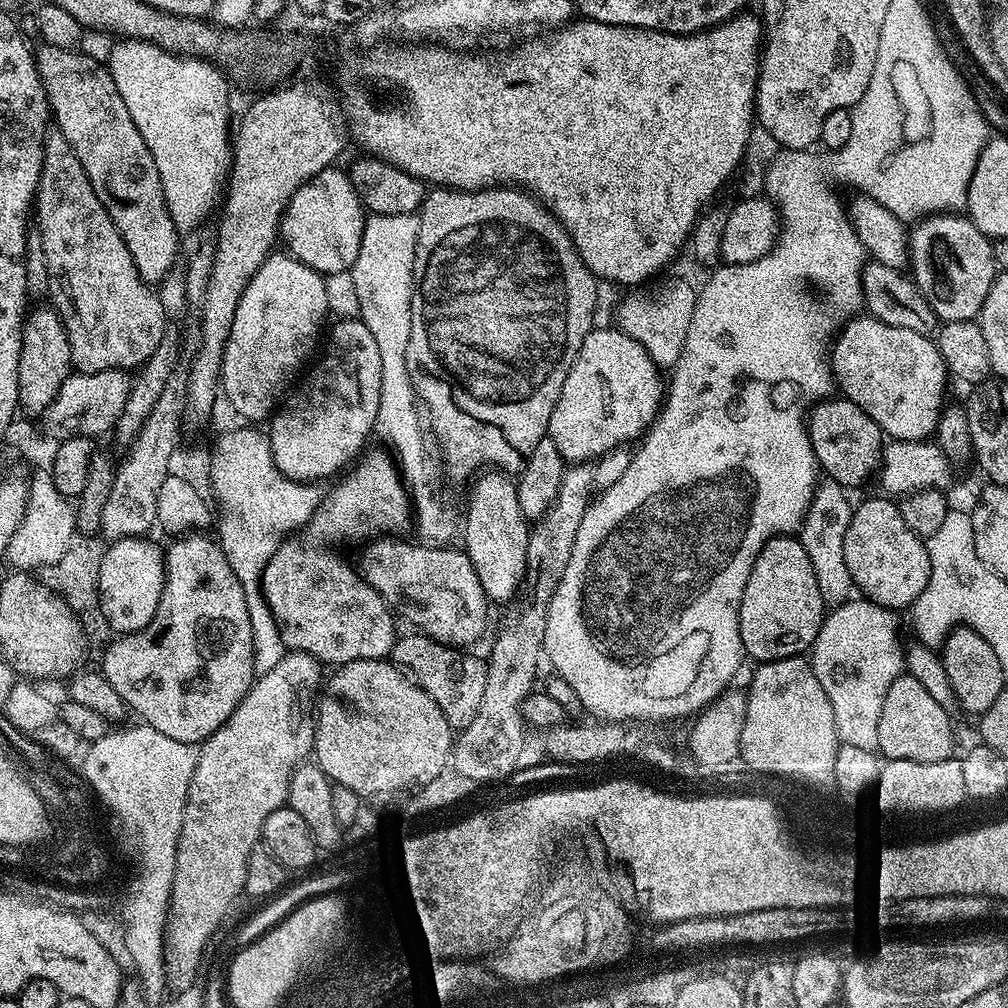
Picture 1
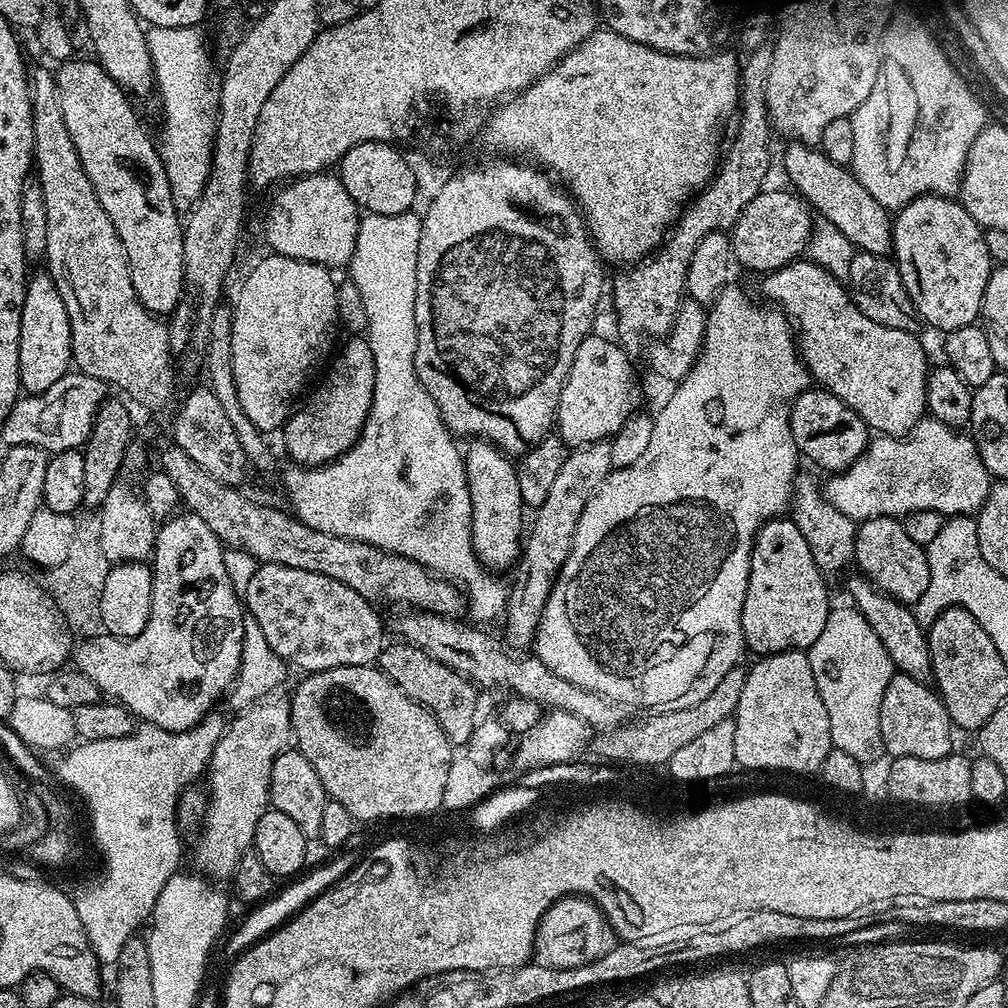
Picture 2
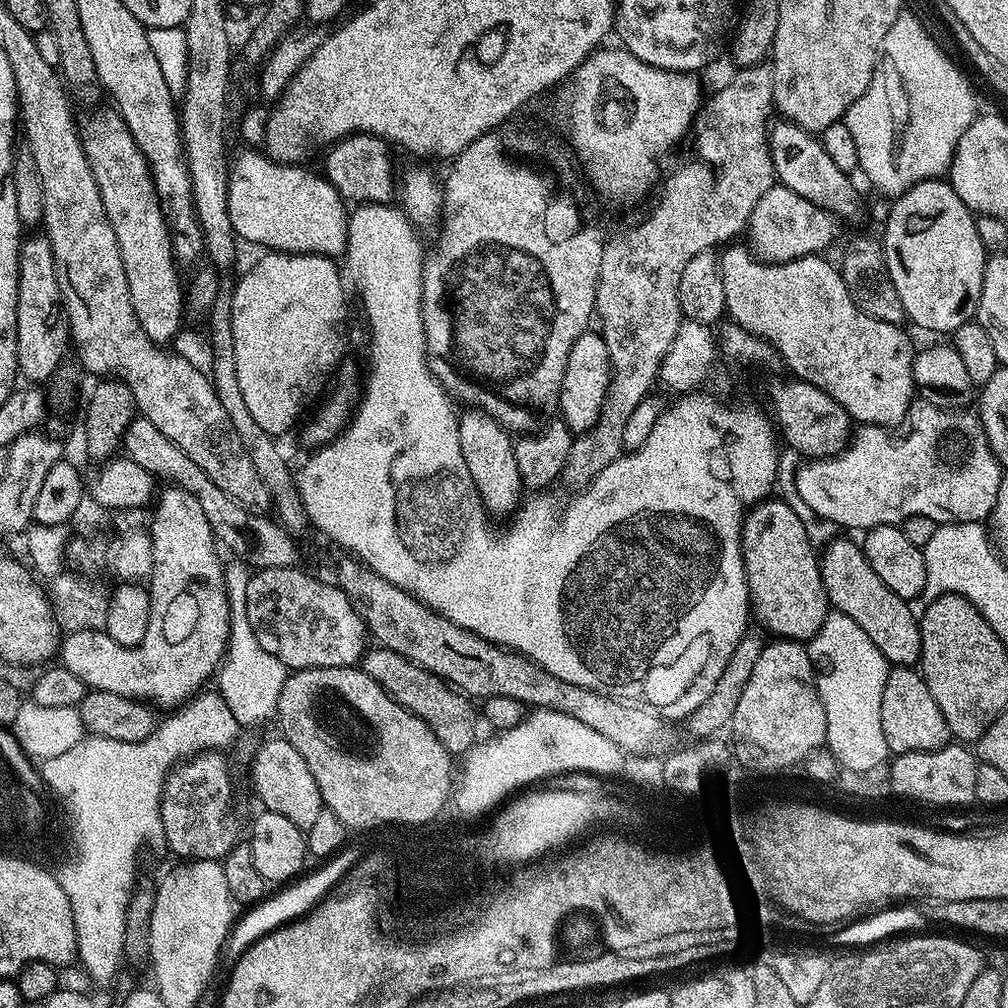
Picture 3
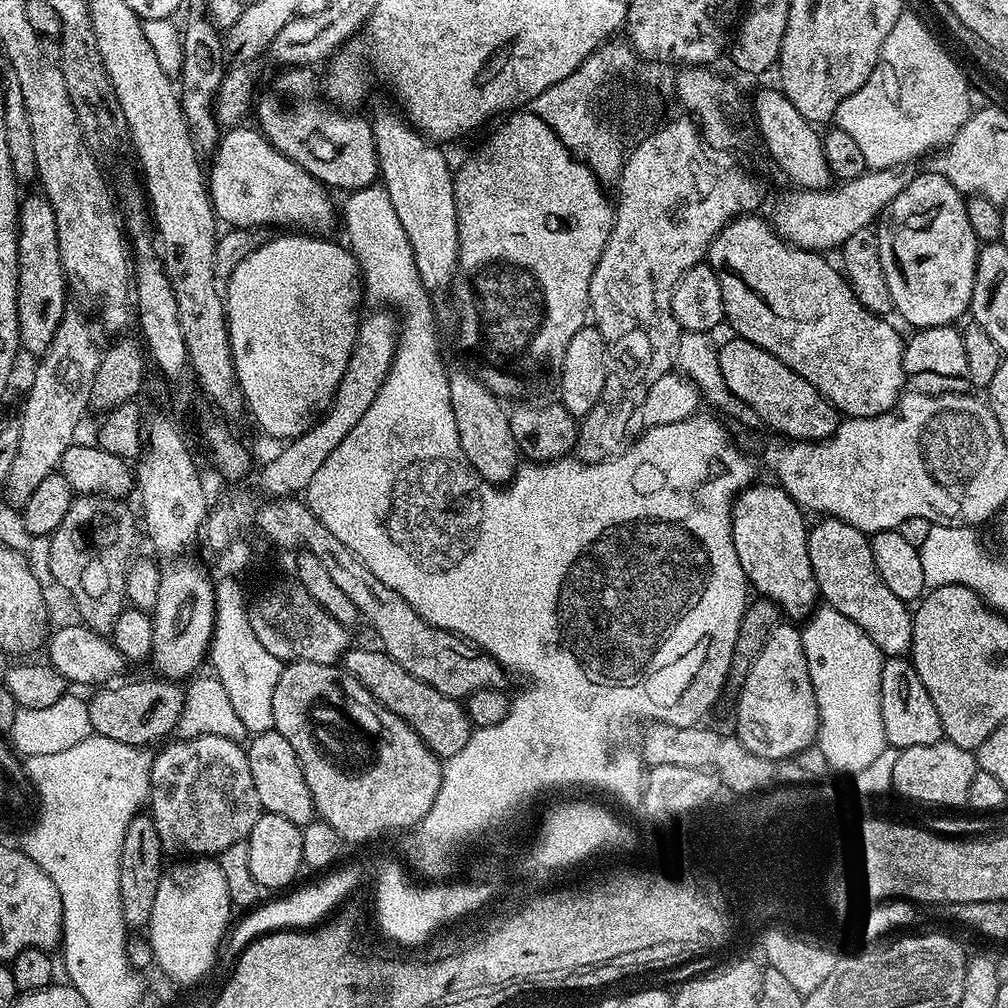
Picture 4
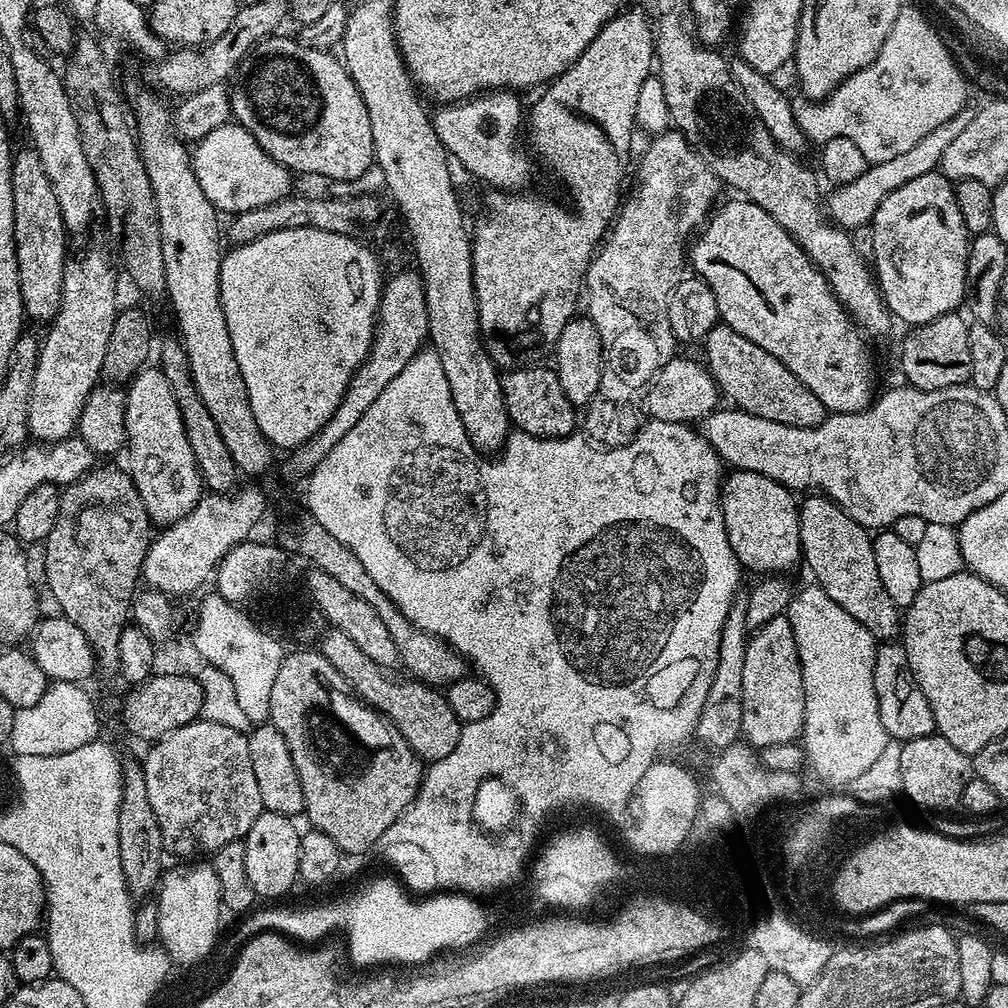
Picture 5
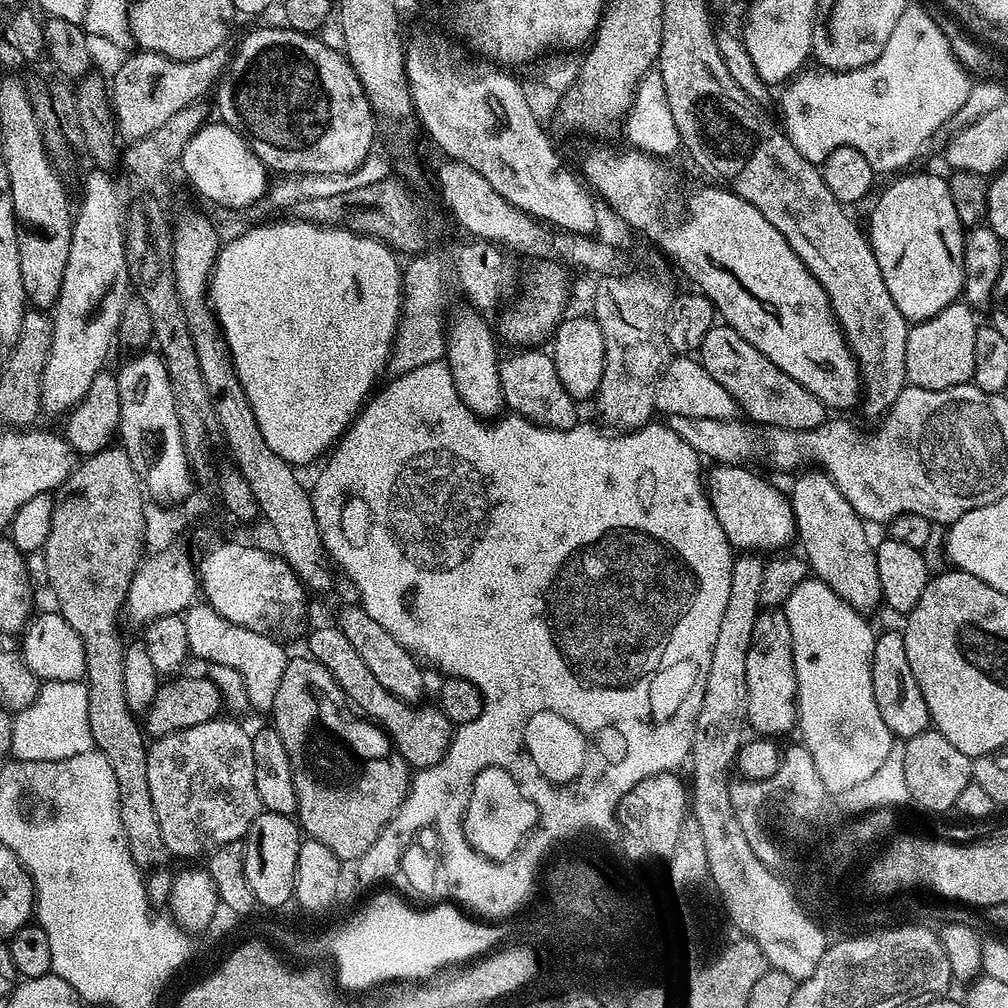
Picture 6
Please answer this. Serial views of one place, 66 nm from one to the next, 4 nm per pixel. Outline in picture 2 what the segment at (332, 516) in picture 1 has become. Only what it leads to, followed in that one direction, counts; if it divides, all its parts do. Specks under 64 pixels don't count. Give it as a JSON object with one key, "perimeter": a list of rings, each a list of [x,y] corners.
{"perimeter":[[[260,564],[256,569],[254,578],[250,578],[250,582],[242,591],[242,603],[246,609],[247,615],[251,619],[258,622],[258,626],[262,628],[262,633],[270,644],[270,649],[278,658],[284,660],[286,665],[293,669],[301,668],[301,673],[311,674],[314,672],[325,672],[331,668],[338,666],[362,666],[363,664],[372,664],[379,661],[380,651],[384,649],[386,637],[384,637],[384,624],[380,621],[380,616],[376,613],[377,605],[373,601],[367,600],[362,594],[358,594],[350,586],[346,586],[342,582],[338,582],[334,578],[330,578],[326,574],[318,574],[310,570],[298,570],[294,566],[284,566],[282,564]]]}

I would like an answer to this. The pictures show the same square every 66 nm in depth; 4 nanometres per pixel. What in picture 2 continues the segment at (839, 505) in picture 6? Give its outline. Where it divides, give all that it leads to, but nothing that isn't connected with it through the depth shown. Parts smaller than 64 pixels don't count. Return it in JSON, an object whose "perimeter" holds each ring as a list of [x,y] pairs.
{"perimeter":[[[855,575],[848,580],[848,592],[853,600],[851,603],[857,612],[864,615],[866,622],[870,622],[870,626],[878,634],[882,644],[886,646],[886,652],[892,659],[893,669],[914,678],[914,682],[931,685],[933,683],[932,655],[928,645],[928,633],[918,622],[915,611],[909,605],[880,591],[871,580],[863,575]]]}

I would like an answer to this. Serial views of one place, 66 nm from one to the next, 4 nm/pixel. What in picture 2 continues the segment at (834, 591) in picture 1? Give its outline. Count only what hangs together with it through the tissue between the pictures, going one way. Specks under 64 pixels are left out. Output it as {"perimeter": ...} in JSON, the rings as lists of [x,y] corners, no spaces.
{"perimeter":[[[801,471],[797,475],[790,505],[790,519],[796,523],[798,530],[802,530],[802,538],[806,538],[806,546],[810,546],[810,554],[814,554],[814,562],[821,572],[840,572],[847,564],[853,563],[858,524],[824,497],[821,481],[816,481],[817,473],[812,472]]]}

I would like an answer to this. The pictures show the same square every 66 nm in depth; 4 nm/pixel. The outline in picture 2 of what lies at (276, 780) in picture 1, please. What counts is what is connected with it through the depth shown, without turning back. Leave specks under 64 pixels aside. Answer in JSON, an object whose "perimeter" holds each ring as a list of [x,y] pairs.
{"perimeter":[[[280,694],[260,699],[243,709],[238,715],[240,717],[233,724],[231,721],[225,727],[218,746],[214,746],[214,754],[208,760],[206,781],[208,780],[207,791],[210,793],[210,799],[207,801],[202,817],[202,831],[199,833],[200,841],[196,844],[196,867],[194,868],[197,873],[213,881],[227,881],[232,871],[238,866],[242,854],[252,848],[254,830],[258,830],[258,818],[262,818],[262,814],[270,807],[268,802],[270,770],[274,766],[274,758],[278,758],[278,754],[293,743],[292,705],[287,695],[278,695]]]}

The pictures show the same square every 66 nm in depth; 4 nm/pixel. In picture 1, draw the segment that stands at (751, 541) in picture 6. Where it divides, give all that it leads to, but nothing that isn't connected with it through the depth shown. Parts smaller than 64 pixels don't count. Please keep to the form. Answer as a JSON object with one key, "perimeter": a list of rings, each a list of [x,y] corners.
{"perimeter":[[[795,535],[775,536],[756,555],[740,603],[742,646],[756,662],[804,656],[816,641],[826,615],[822,590],[814,578],[814,566]]]}

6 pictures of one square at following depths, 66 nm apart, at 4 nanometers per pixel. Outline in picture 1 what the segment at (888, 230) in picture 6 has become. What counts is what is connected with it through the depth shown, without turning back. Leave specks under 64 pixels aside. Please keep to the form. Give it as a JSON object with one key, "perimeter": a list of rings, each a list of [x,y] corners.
{"perimeter":[[[964,214],[925,216],[909,231],[908,259],[911,279],[933,308],[937,321],[976,320],[979,317],[998,269],[992,241],[974,226],[971,218]]]}

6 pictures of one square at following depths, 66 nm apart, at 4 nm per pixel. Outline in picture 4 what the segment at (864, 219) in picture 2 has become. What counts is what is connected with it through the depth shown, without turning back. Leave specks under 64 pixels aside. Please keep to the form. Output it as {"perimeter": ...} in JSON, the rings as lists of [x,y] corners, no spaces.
{"perimeter":[[[779,87],[760,88],[756,97],[750,100],[750,112],[754,117],[754,128],[764,139],[764,148],[768,156],[793,180],[795,187],[800,190],[823,190],[829,187],[833,179],[826,166],[824,141],[817,125],[811,124],[802,114],[798,114],[794,102],[786,98]]]}

